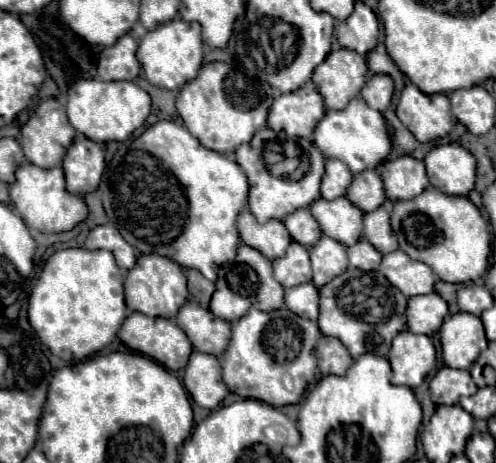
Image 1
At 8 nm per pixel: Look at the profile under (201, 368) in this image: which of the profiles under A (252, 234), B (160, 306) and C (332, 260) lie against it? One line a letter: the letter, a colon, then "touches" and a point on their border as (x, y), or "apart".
A: apart
B: apart
C: apart

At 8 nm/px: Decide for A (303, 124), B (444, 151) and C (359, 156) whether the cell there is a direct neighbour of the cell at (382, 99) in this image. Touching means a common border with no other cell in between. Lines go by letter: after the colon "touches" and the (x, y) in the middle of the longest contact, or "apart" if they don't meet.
A: apart
B: apart
C: touches (370, 105)

